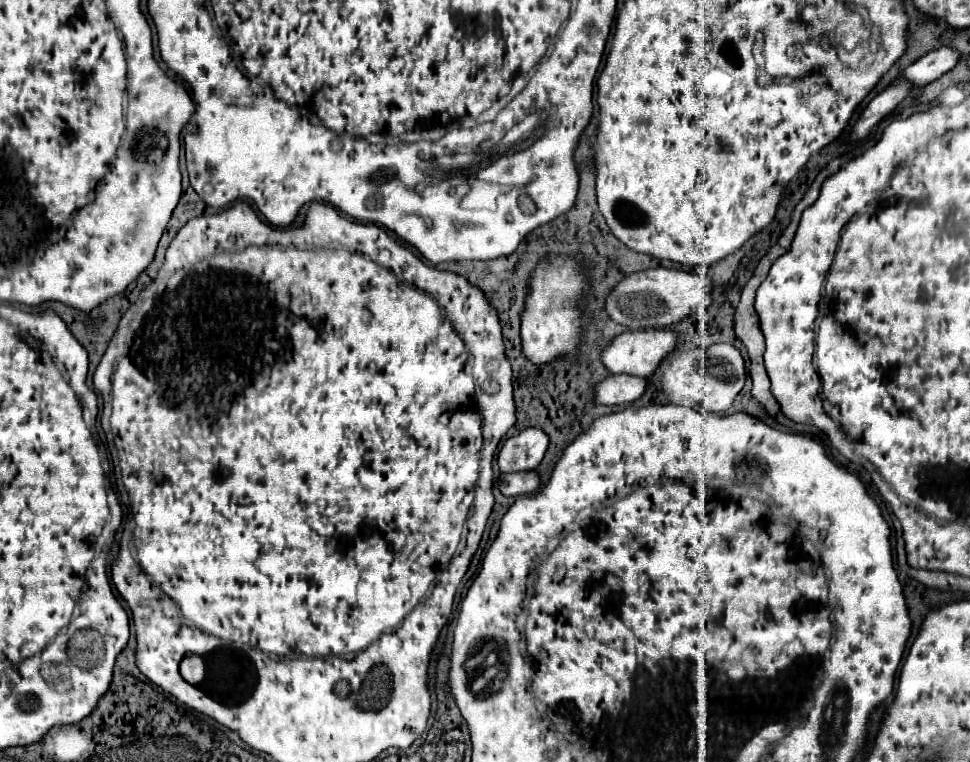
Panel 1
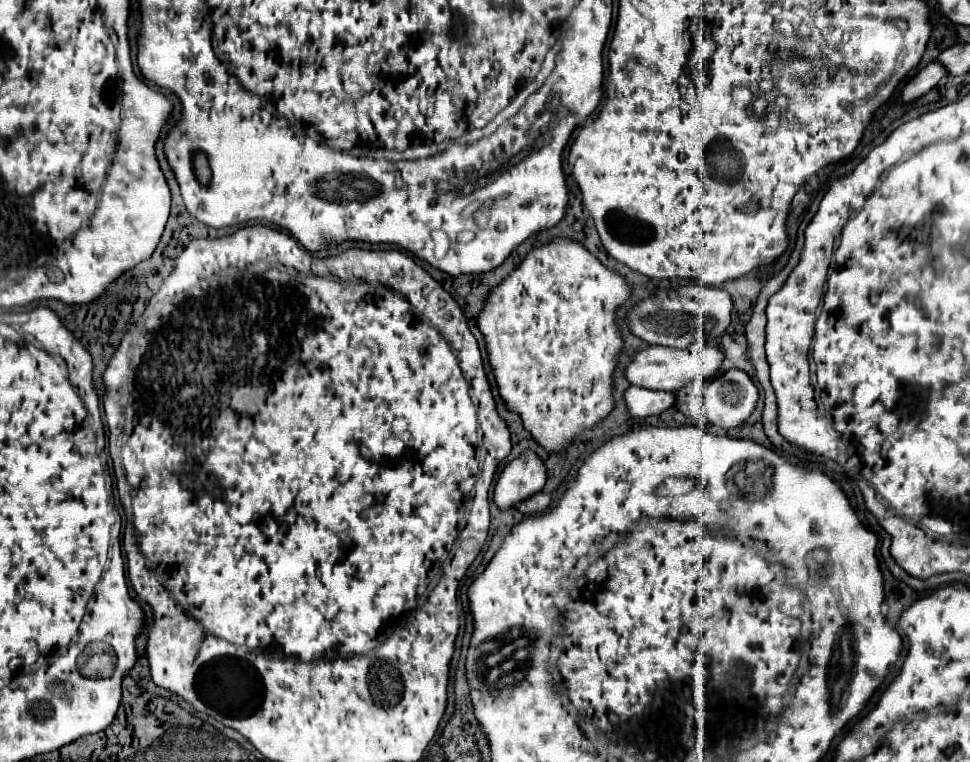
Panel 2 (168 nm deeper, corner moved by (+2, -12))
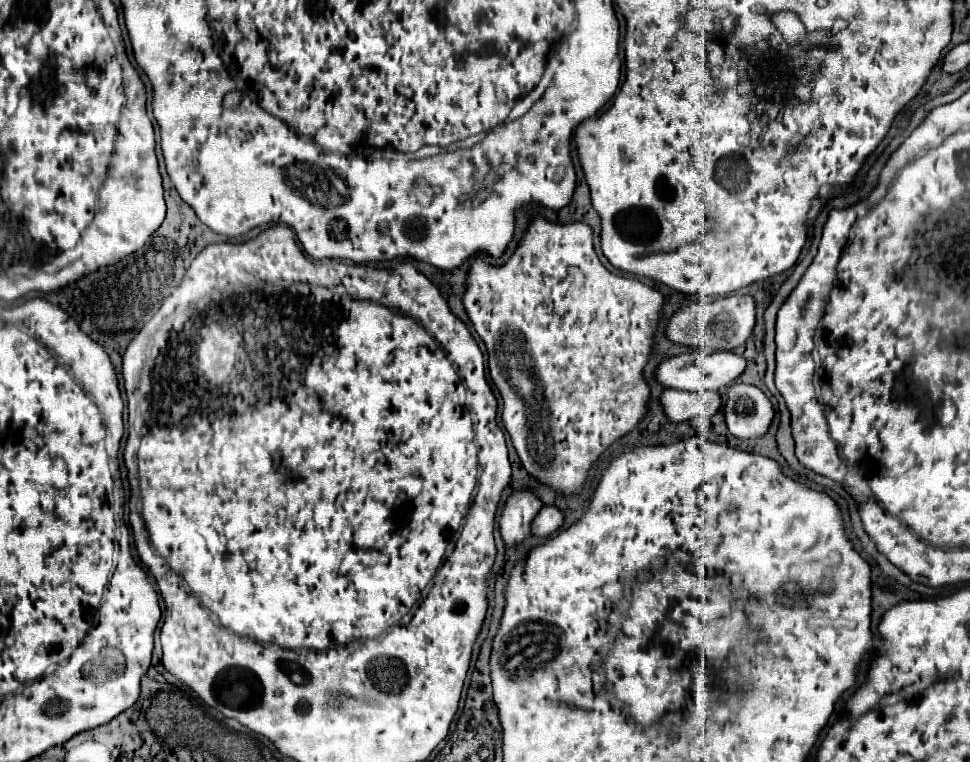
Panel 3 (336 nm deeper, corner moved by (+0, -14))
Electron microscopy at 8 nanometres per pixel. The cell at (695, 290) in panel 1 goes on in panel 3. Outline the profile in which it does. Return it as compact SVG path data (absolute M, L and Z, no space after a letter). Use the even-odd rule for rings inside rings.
M730 295L730 297L718 297L714 301L698 301L680 307L670 319L664 329L666 337L672 343L686 345L686 347L710 347L720 351L730 351L742 345L754 327L754 299L750 295Z

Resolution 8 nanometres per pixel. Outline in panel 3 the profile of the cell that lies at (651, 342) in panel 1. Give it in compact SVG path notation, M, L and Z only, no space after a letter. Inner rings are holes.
M690 351L682 355L674 355L664 359L656 369L654 369L654 379L668 389L684 389L684 391L702 391L710 389L716 391L720 387L728 387L734 383L734 379L744 371L746 361L742 355L736 355L732 351L716 351L716 353L700 353L700 351Z

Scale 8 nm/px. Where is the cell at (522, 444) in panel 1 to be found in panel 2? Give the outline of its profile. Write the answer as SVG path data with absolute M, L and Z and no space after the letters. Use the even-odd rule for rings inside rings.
M524 451L518 459L508 463L500 473L494 489L494 503L500 511L514 509L518 501L540 493L546 483L546 467L536 453Z

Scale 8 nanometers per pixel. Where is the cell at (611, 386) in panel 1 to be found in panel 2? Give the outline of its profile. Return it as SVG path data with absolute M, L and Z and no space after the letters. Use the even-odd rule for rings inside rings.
M630 387L626 391L626 403L634 417L650 417L660 415L674 405L674 393L652 391L644 387Z

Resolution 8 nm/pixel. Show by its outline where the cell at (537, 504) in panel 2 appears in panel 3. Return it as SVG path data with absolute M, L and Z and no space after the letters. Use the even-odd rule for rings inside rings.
M544 505L532 521L532 535L548 537L562 525L562 519L564 519L562 513L554 505Z

